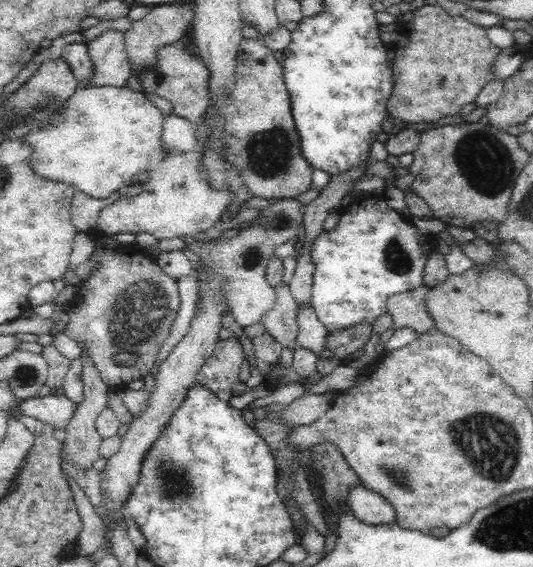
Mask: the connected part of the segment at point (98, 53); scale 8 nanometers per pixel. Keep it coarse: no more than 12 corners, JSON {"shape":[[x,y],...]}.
{"shape":[[124,34],[87,44],[90,87],[124,87],[131,76]]}

